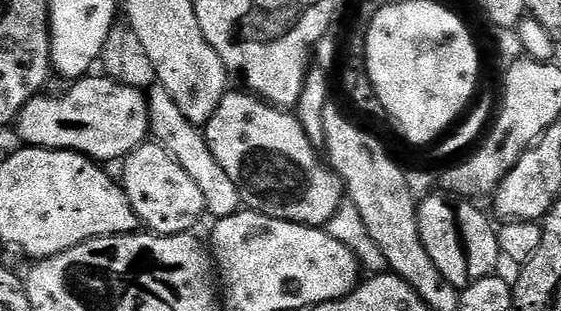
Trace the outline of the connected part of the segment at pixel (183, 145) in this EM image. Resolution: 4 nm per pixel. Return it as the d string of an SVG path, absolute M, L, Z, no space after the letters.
M153 86L152 89L147 89L146 99L148 101L148 126L155 143L164 147L178 162L178 166L182 166L182 170L186 170L186 174L194 178L198 190L202 190L207 215L221 220L241 211L242 201L238 194L238 186L230 182L226 170L222 170L214 154L210 154L210 146L206 142L203 131L189 122L186 114L182 114L182 110L178 110L178 102L170 98L170 90Z

